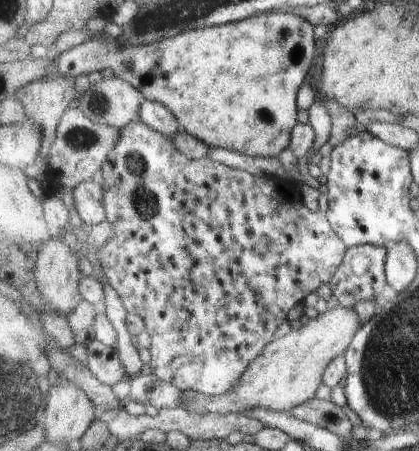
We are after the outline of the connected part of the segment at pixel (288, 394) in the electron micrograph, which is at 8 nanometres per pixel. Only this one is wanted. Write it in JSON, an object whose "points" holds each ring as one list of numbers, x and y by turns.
{"points":[[337,306,304,324,297,330,268,345,265,352,252,362,244,373,240,385,223,396,209,396,188,390,187,405,190,412,207,414,242,414,248,408,265,407,277,412,290,412,298,406,316,398,318,389,324,383,328,366,338,356,344,356,362,329,360,315,356,308]]}

